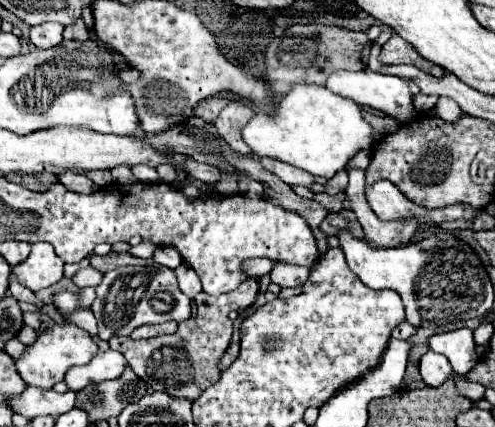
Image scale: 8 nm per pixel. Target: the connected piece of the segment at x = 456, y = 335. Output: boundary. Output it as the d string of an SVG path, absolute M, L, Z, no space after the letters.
M465 327L457 329L457 331L433 335L429 339L429 347L435 353L445 355L457 375L465 375L479 361L479 355L475 351L473 331L465 329Z

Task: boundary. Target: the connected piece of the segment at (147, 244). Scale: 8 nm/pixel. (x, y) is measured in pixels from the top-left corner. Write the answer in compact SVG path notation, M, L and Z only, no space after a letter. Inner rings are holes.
M141 241L137 247L131 247L131 249L129 249L131 255L143 257L143 259L151 259L153 251L155 251L155 243L151 243L151 241Z

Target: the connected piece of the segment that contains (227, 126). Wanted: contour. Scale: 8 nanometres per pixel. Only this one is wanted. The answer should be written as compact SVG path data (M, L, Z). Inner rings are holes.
M233 101L233 103L229 103L229 105L219 113L219 117L217 117L217 121L215 121L215 127L217 127L219 137L225 139L231 149L235 149L235 151L241 153L241 155L253 155L253 157L257 157L257 155L247 147L247 143L245 143L243 137L241 137L243 125L247 125L247 121L251 121L253 115L255 115L253 107L241 103L241 101Z

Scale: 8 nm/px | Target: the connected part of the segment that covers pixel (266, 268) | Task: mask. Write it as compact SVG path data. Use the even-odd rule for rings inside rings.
M247 259L247 261L243 263L245 273L247 273L249 277L253 277L253 279L259 279L259 277L271 273L273 267L275 267L275 261L267 261L267 259Z

